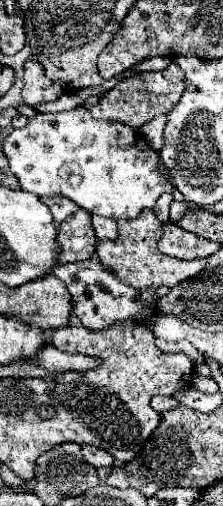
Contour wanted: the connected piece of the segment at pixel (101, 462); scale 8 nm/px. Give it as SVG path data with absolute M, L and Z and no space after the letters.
M81 446L81 450L83 450L85 460L87 460L91 466L95 466L95 468L111 466L113 460L115 460L111 454L107 454L105 450L101 450L101 448L97 448L97 446Z

